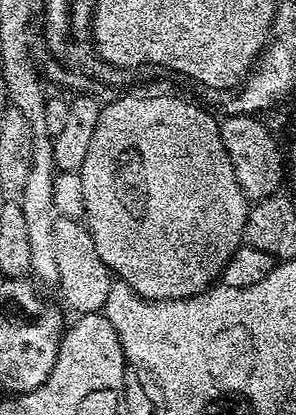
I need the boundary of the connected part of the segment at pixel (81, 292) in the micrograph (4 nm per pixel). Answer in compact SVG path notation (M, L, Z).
M56 218L55 244L57 245L57 269L59 270L58 294L63 294L64 301L79 315L94 315L102 312L105 301L109 297L109 289L113 282L113 273L105 265L105 261L101 261L86 222L79 220L78 223L75 219Z

